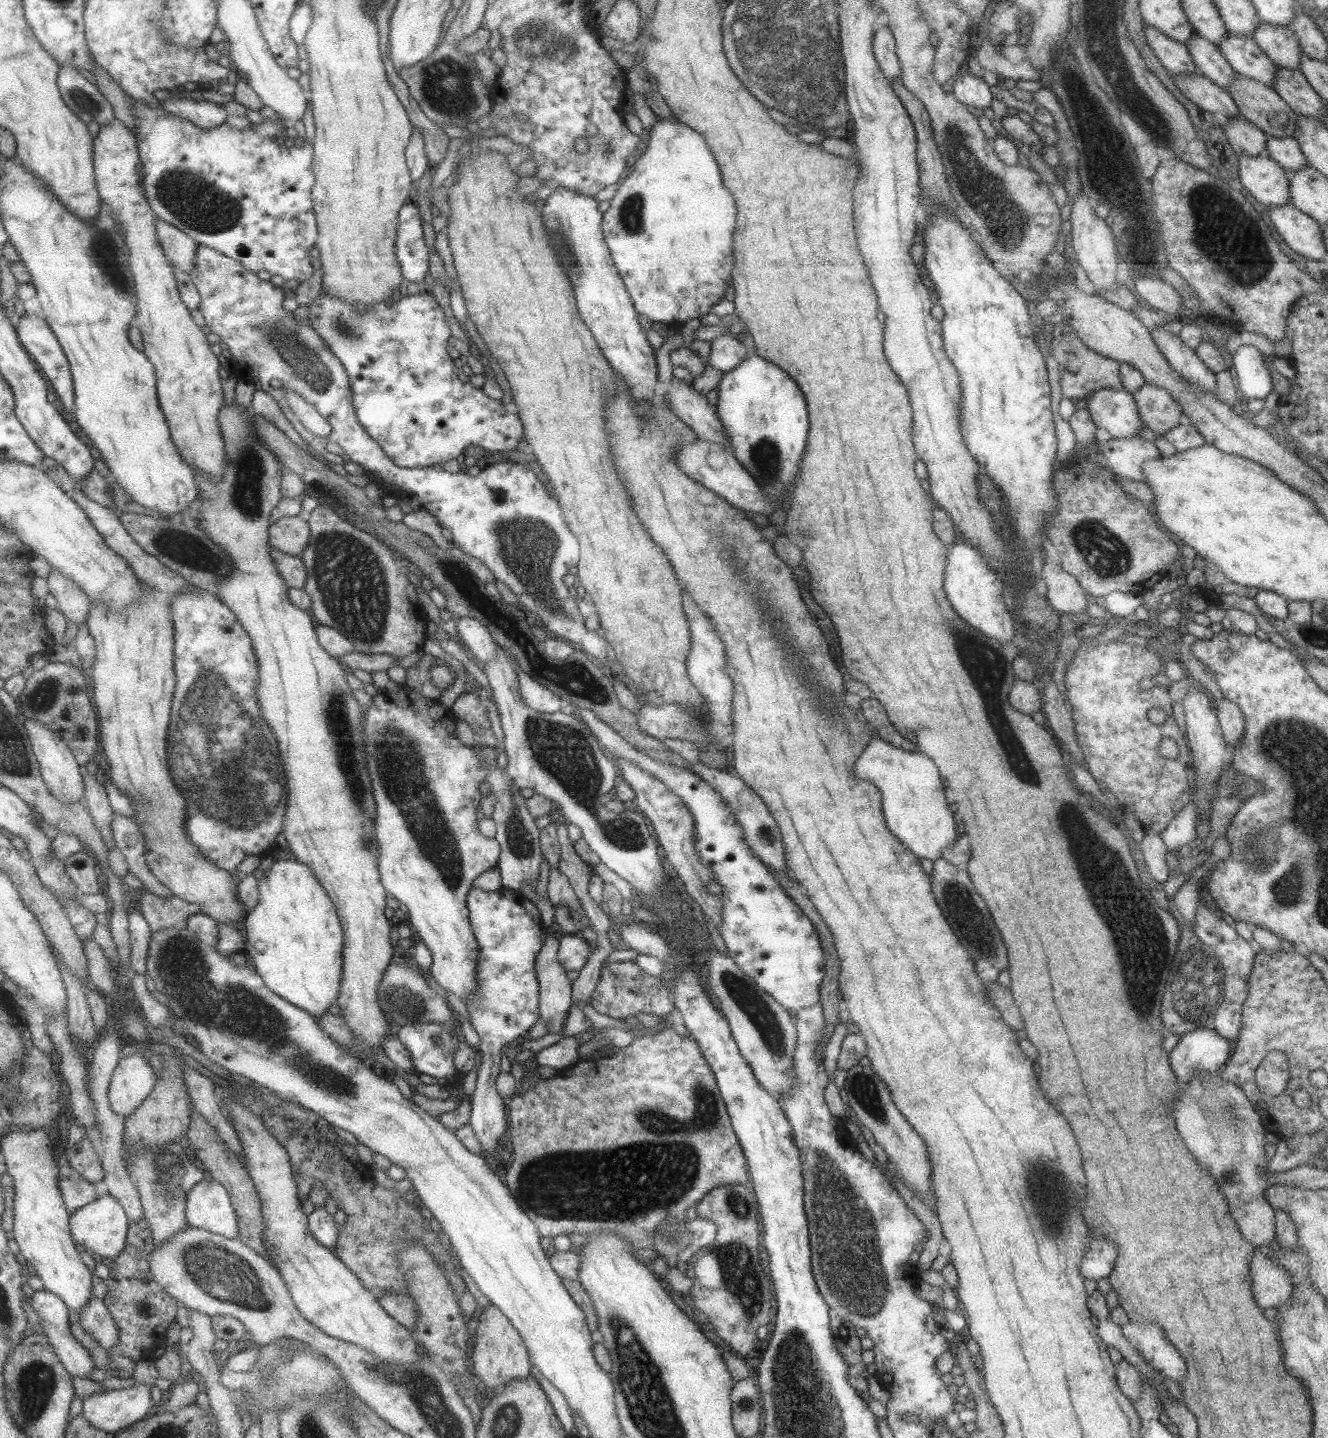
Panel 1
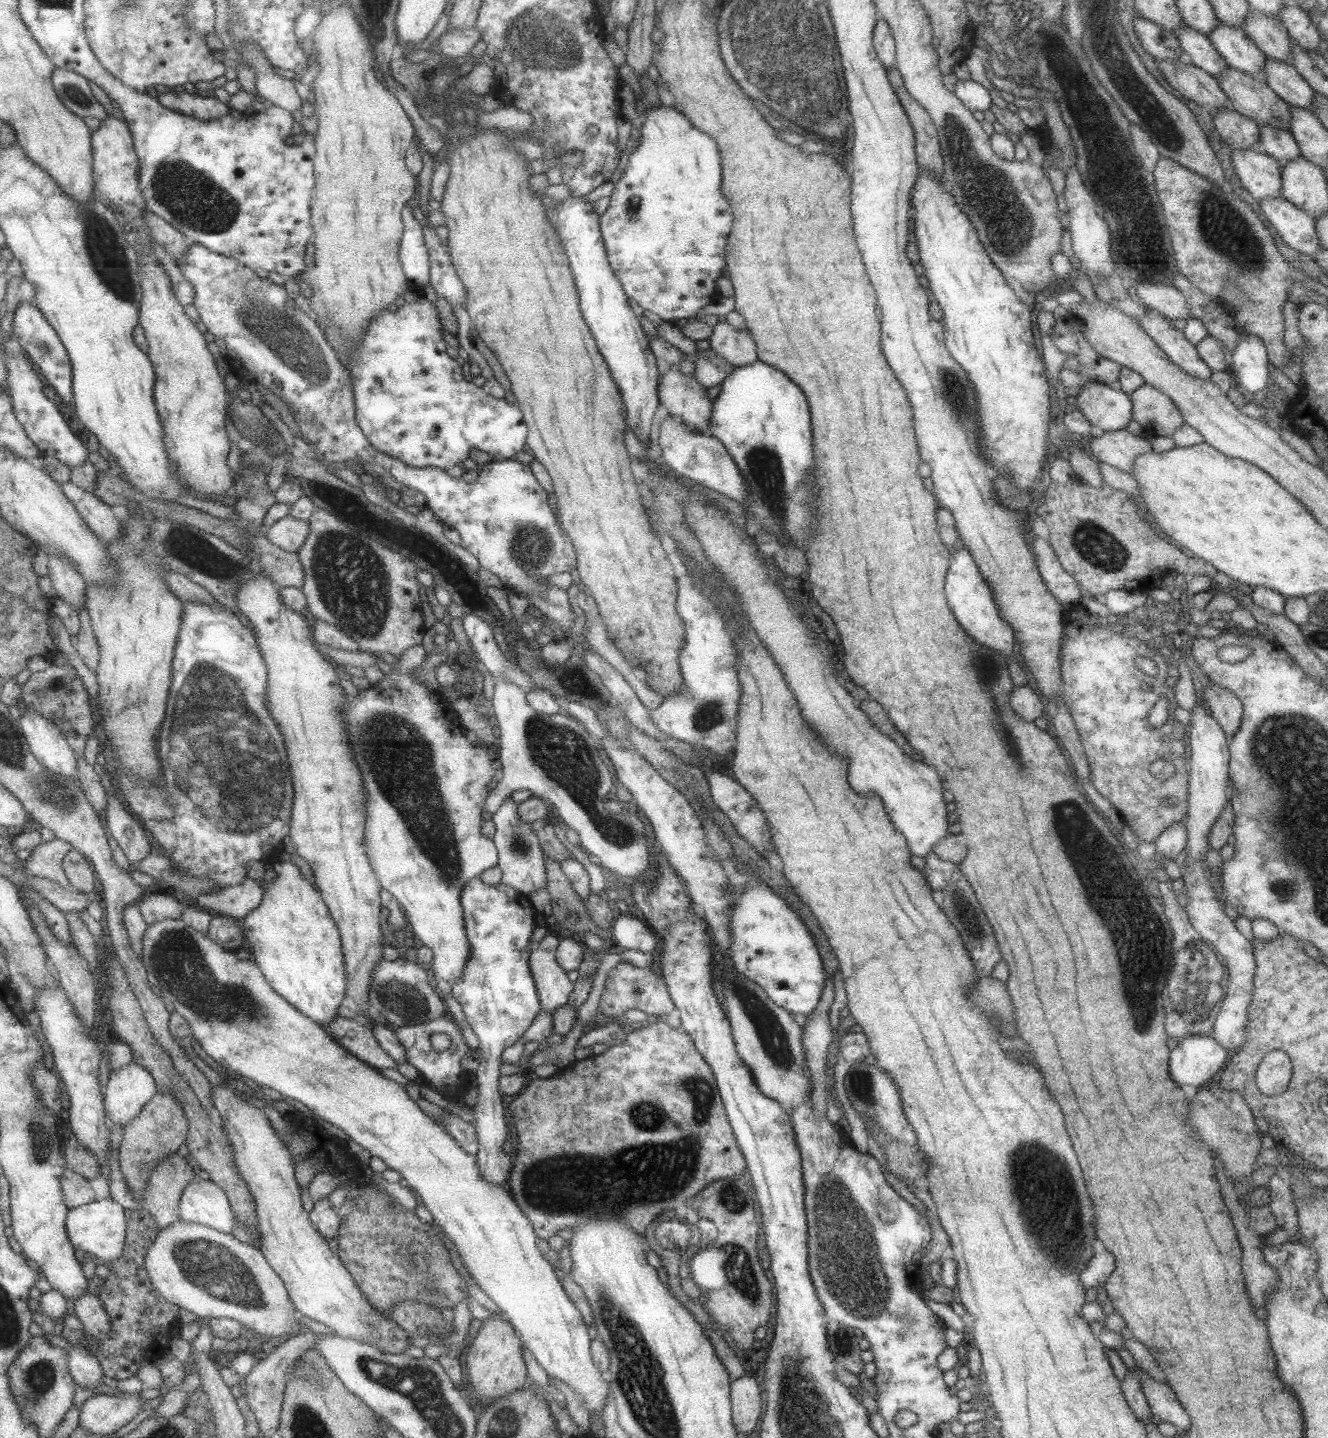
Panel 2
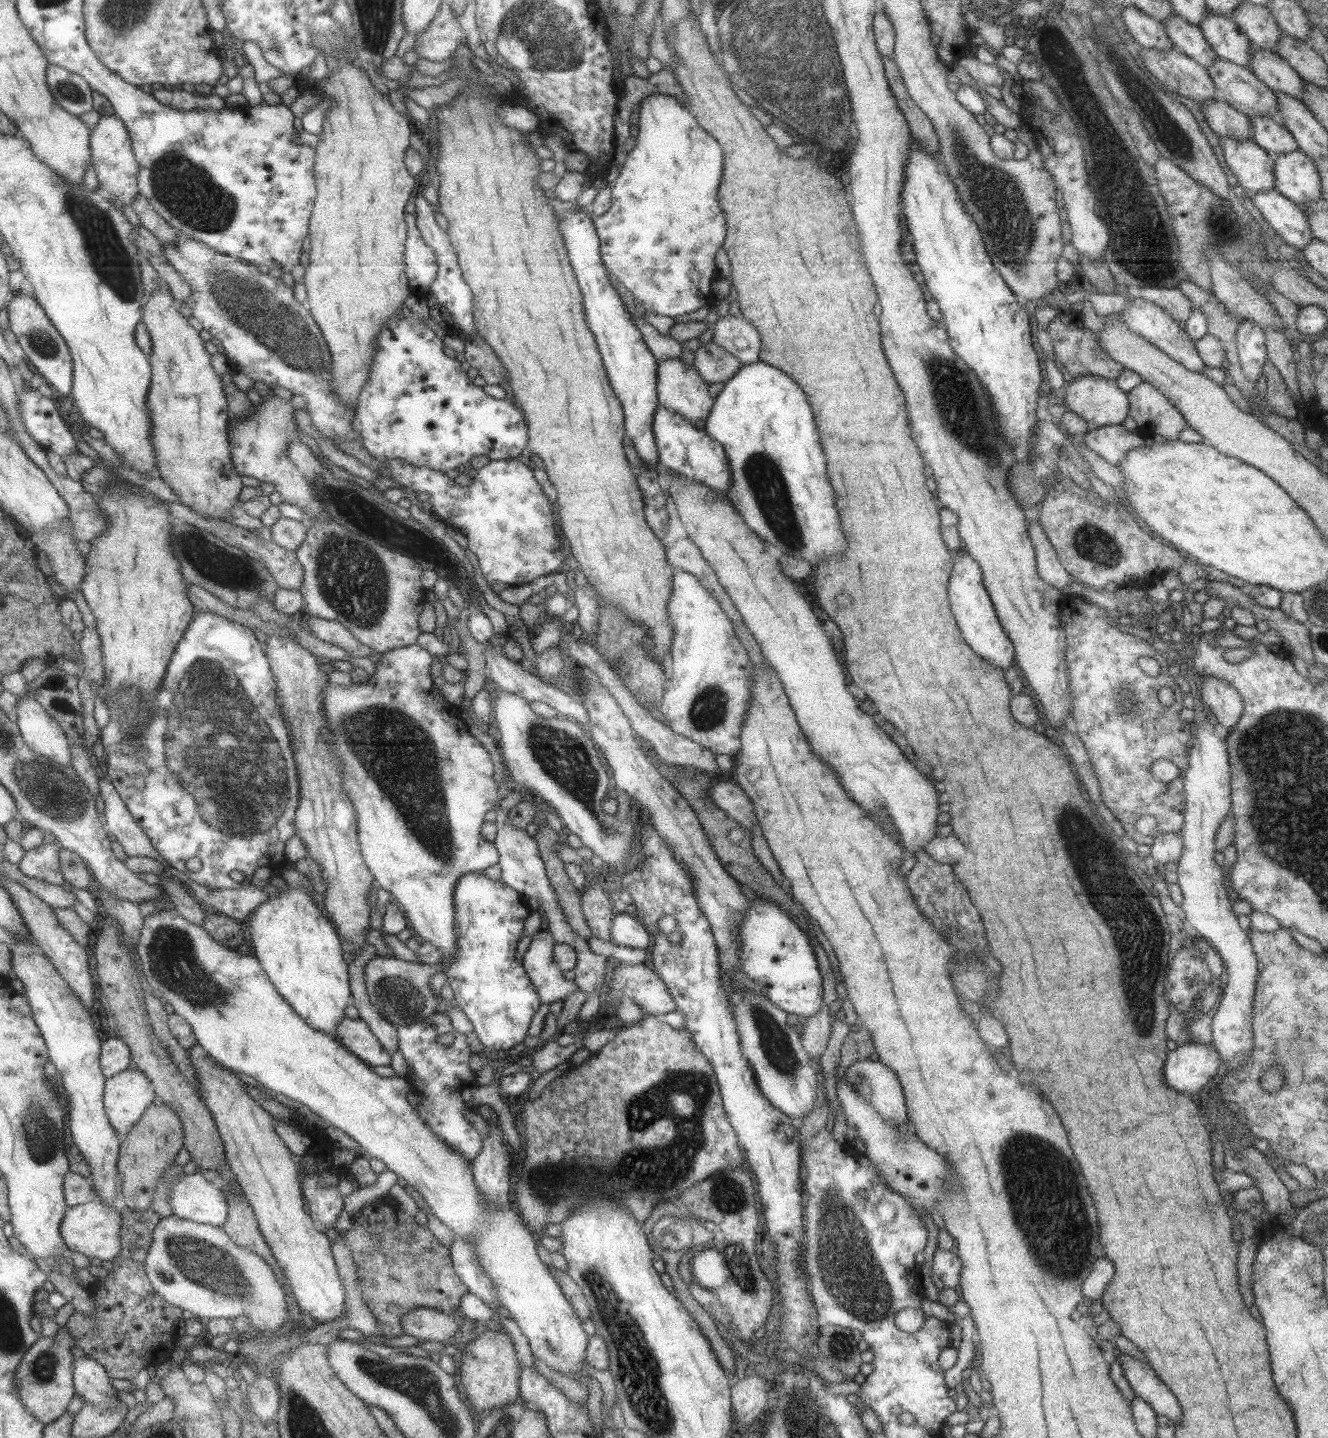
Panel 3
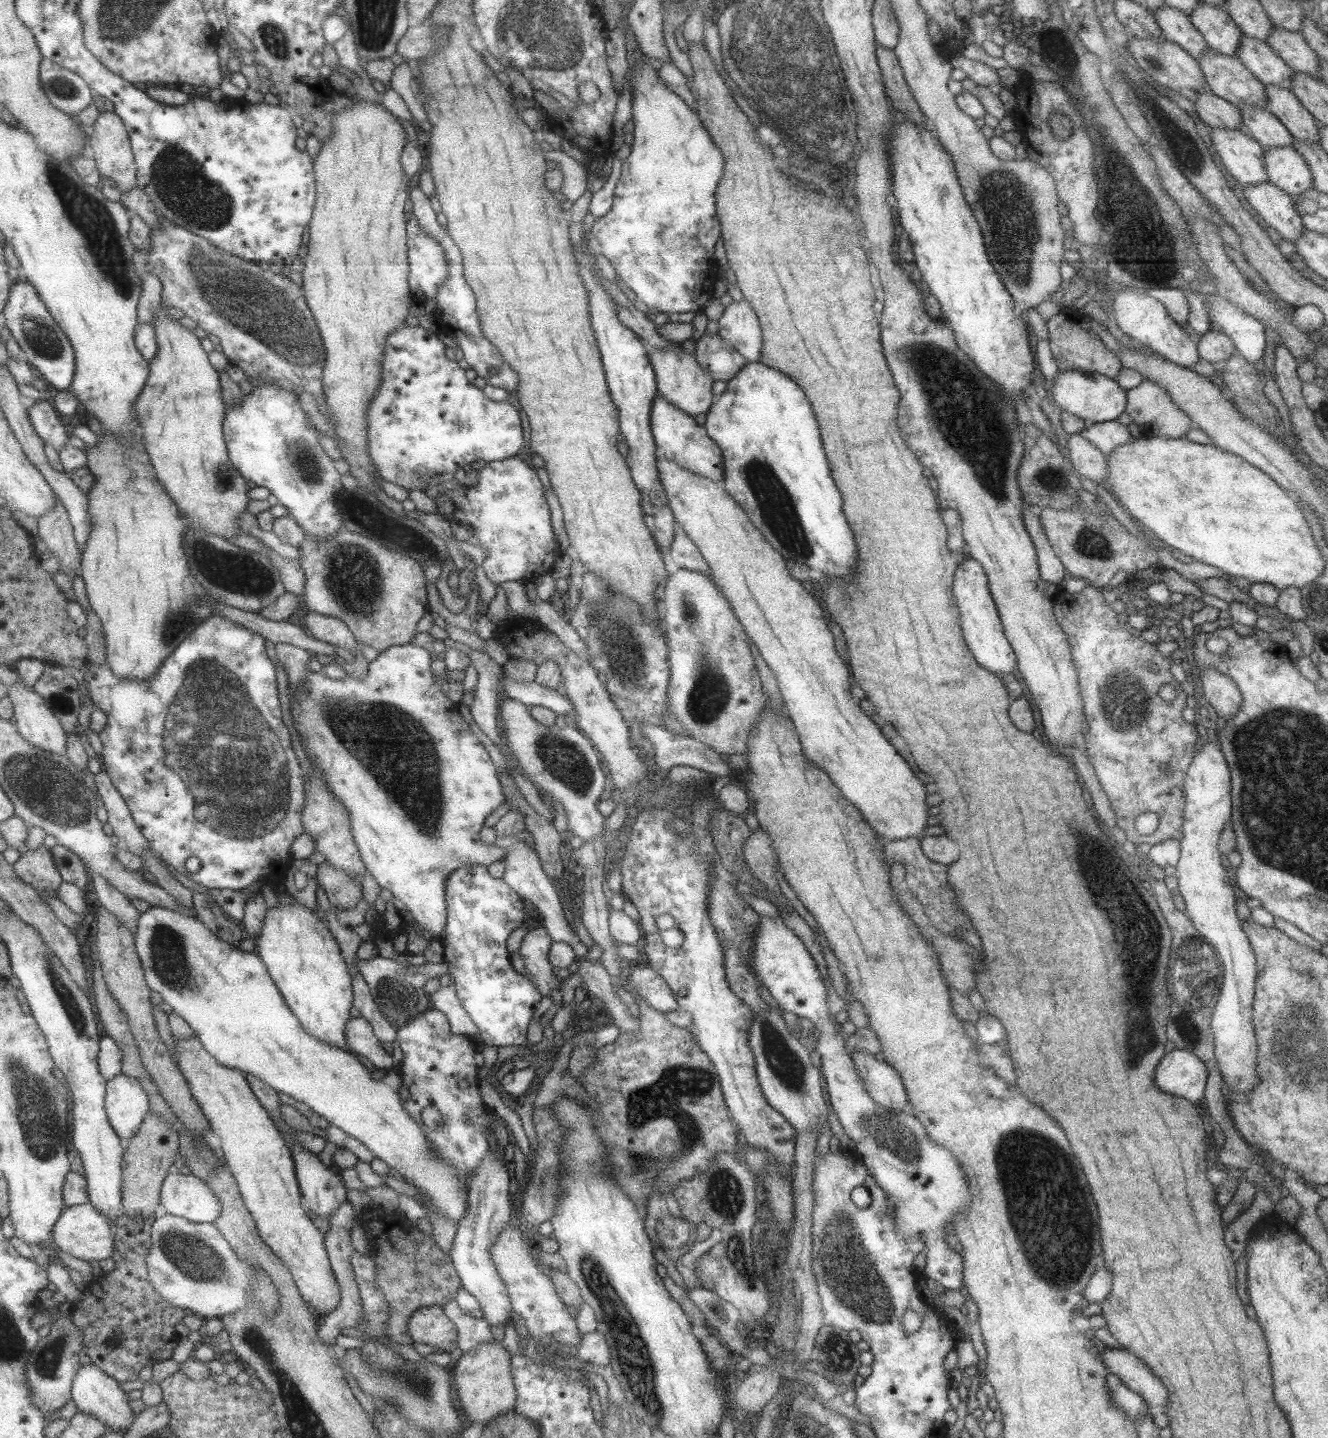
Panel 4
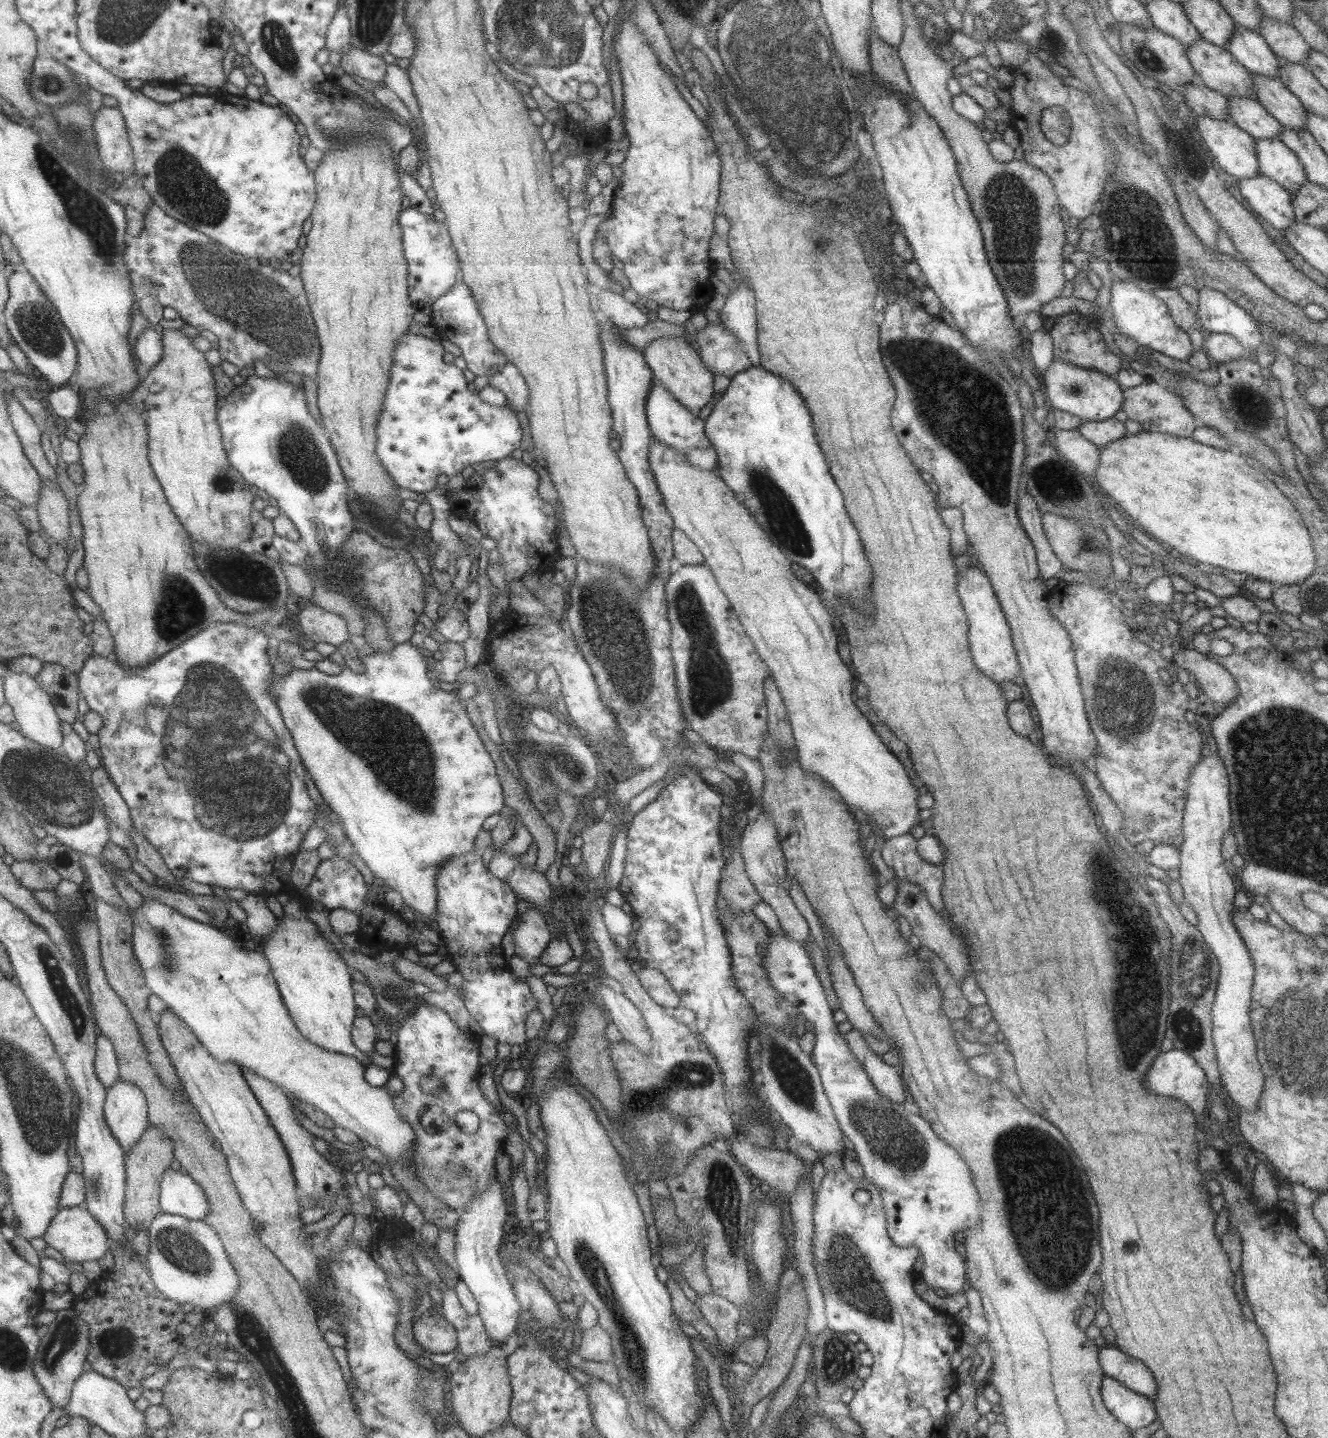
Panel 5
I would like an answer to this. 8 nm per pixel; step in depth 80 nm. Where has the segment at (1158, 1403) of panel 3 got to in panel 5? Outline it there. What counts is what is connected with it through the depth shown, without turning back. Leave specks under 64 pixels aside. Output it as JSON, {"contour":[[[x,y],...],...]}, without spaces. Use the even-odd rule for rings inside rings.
{"contour":[[[1106,1343],[1098,1349],[1098,1364],[1104,1376],[1113,1378],[1133,1393],[1141,1394],[1153,1400],[1157,1392],[1157,1383],[1147,1367],[1132,1356],[1123,1354],[1111,1343]]]}

